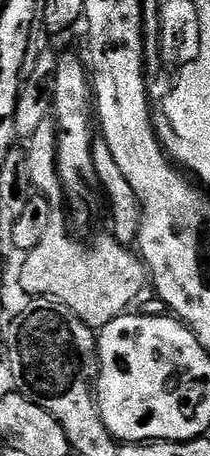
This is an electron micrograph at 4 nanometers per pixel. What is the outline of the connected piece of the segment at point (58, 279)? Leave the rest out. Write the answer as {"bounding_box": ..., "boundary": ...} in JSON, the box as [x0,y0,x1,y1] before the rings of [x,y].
{"bounding_box":[18,212,148,330],"boundary":[[[60,212],[55,213],[47,236],[27,253],[18,282],[27,297],[49,297],[62,302],[87,327],[101,330],[143,295],[148,271],[141,257],[120,245],[113,235],[104,234],[92,246],[84,246],[70,236],[68,228],[67,217],[65,220]]]}

